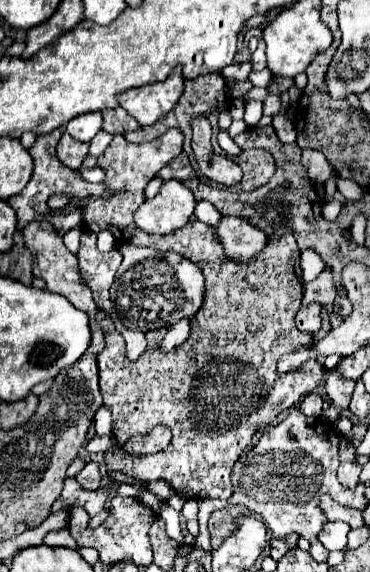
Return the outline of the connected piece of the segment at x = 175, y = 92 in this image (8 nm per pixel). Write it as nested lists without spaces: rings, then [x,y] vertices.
[[[176,67],[174,73],[162,83],[150,83],[136,89],[128,89],[118,95],[118,103],[140,123],[154,125],[178,103],[184,91],[182,71]]]

